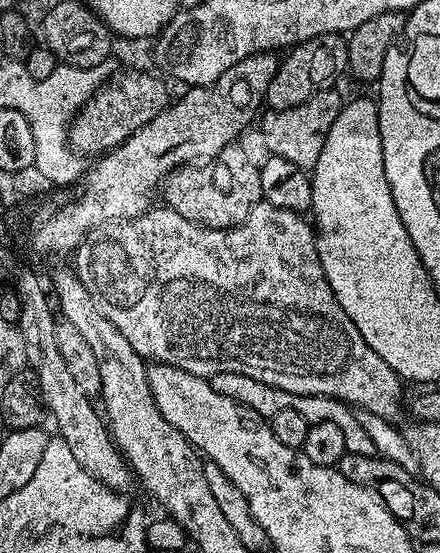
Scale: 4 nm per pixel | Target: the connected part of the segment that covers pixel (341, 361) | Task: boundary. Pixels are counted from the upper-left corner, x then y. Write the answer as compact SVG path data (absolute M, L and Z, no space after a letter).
M261 200L256 203L256 207L252 207L252 211L248 211L248 215L239 225L234 225L230 229L209 229L208 227L197 225L188 219L184 219L184 215L176 215L176 211L172 211L171 209L165 207L152 207L147 213L142 213L139 217L129 217L127 221L111 221L105 225L97 225L96 228L94 228L91 233L88 233L86 238L78 244L78 248L73 254L72 260L74 260L74 262L72 262L74 272L77 273L80 283L84 283L88 295L92 295L92 299L96 299L96 307L100 307L104 319L108 319L112 322L112 327L116 327L116 331L120 331L120 335L124 335L124 339L128 339L128 343L132 343L134 350L147 362L180 367L180 371L188 371L192 375L207 379L214 377L218 373L248 375L248 379L256 379L260 383L264 383L268 387L276 387L280 391L288 391L289 393L295 393L296 395L312 395L313 397L334 397L337 401L345 401L347 405L355 407L357 410L365 411L372 415L380 415L385 421L393 422L397 413L400 412L401 409L404 409L404 401L402 405L402 388L404 388L402 378L396 375L396 371L392 371L392 367L388 367L388 363L384 363L384 359L380 359L380 355L376 355L376 351L372 351L372 347L368 347L368 343L364 343L364 335L360 335L360 331L356 331L356 323L352 323L352 319L348 319L348 315L344 315L344 307L340 307L340 303L336 303L336 295L332 291L332 287L324 275L324 267L318 258L316 234L312 228L311 222L301 213L284 211L284 207L272 207L272 203Z

